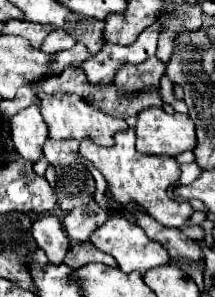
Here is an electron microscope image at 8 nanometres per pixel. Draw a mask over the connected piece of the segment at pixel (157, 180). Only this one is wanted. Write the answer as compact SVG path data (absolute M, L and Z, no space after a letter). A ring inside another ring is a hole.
M133 128L115 132L113 146L101 146L101 144L95 144L93 140L85 138L85 140L81 140L79 152L89 162L93 162L93 166L105 176L105 180L111 188L111 194L113 194L113 198L117 198L117 202L125 204L129 200L135 200L159 224L169 226L169 228L183 228L185 226L189 214L193 212L191 206L179 204L177 200L167 196L169 184L175 184L179 180L179 174L181 174L179 164L175 162L175 158L169 158L169 156L149 156L149 154L137 152Z

